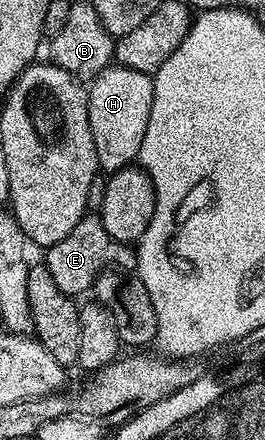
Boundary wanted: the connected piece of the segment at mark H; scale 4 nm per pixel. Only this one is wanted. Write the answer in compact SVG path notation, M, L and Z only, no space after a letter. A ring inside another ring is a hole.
M119 64L105 68L89 85L89 125L99 167L107 173L129 167L138 157L154 97L153 77Z

